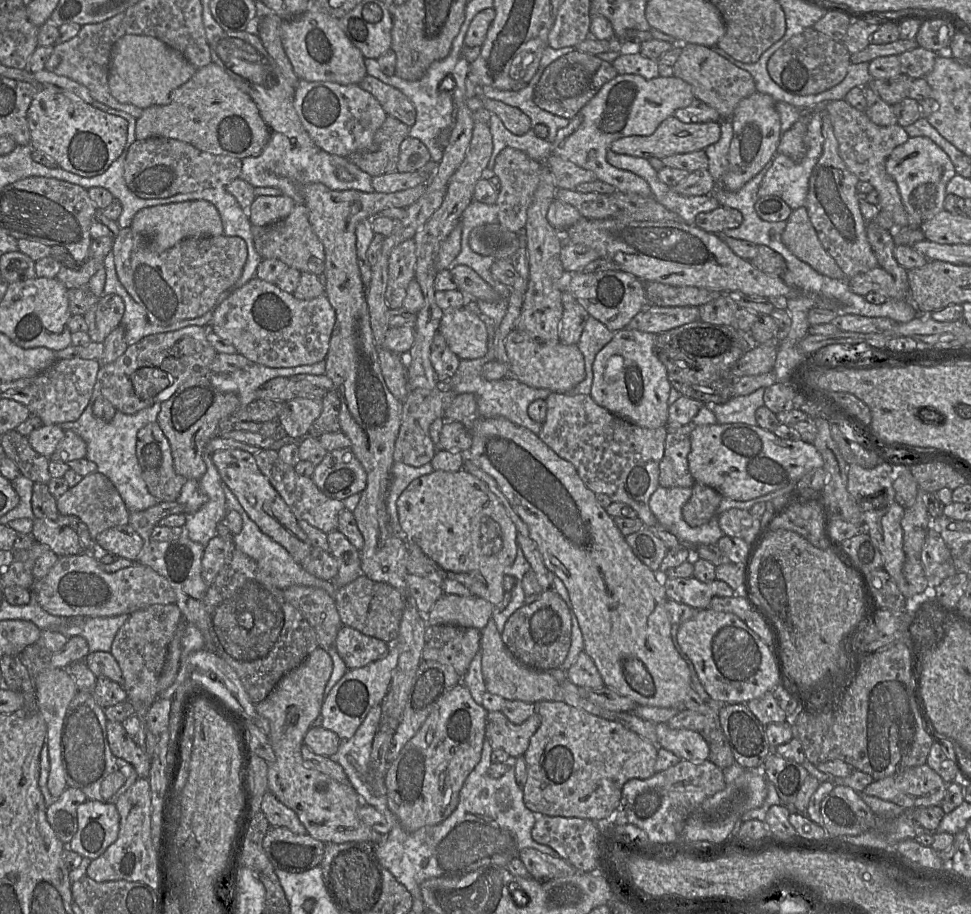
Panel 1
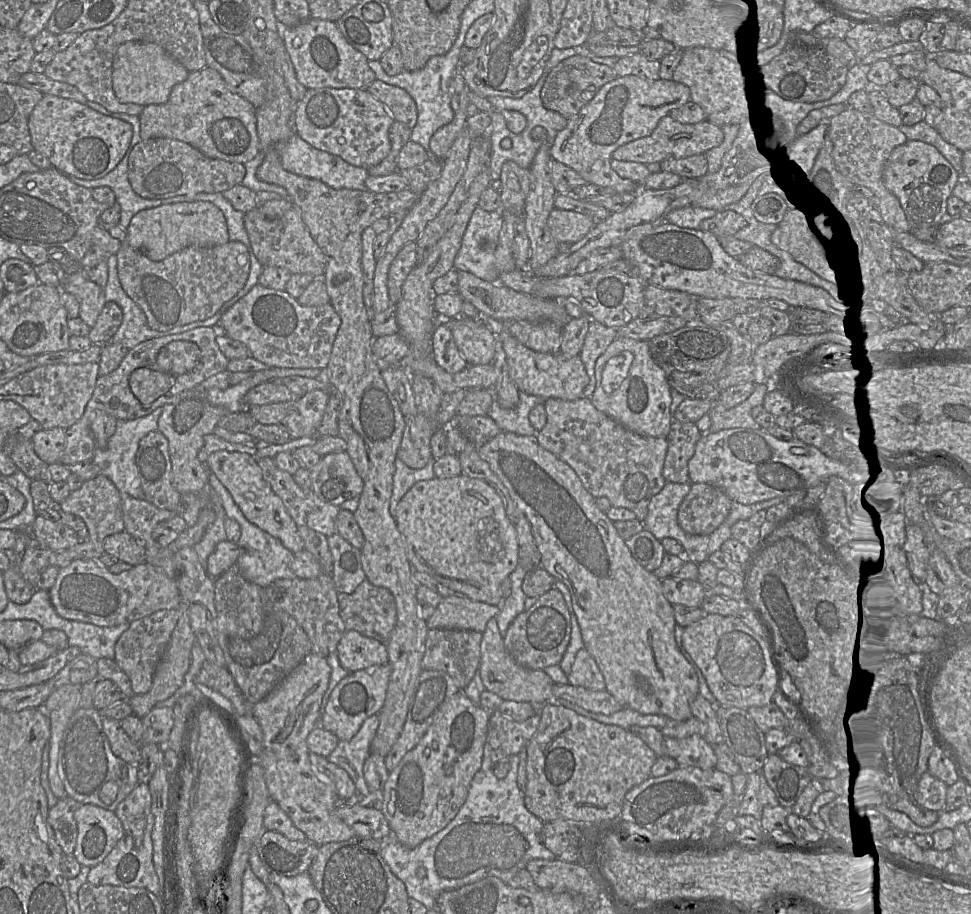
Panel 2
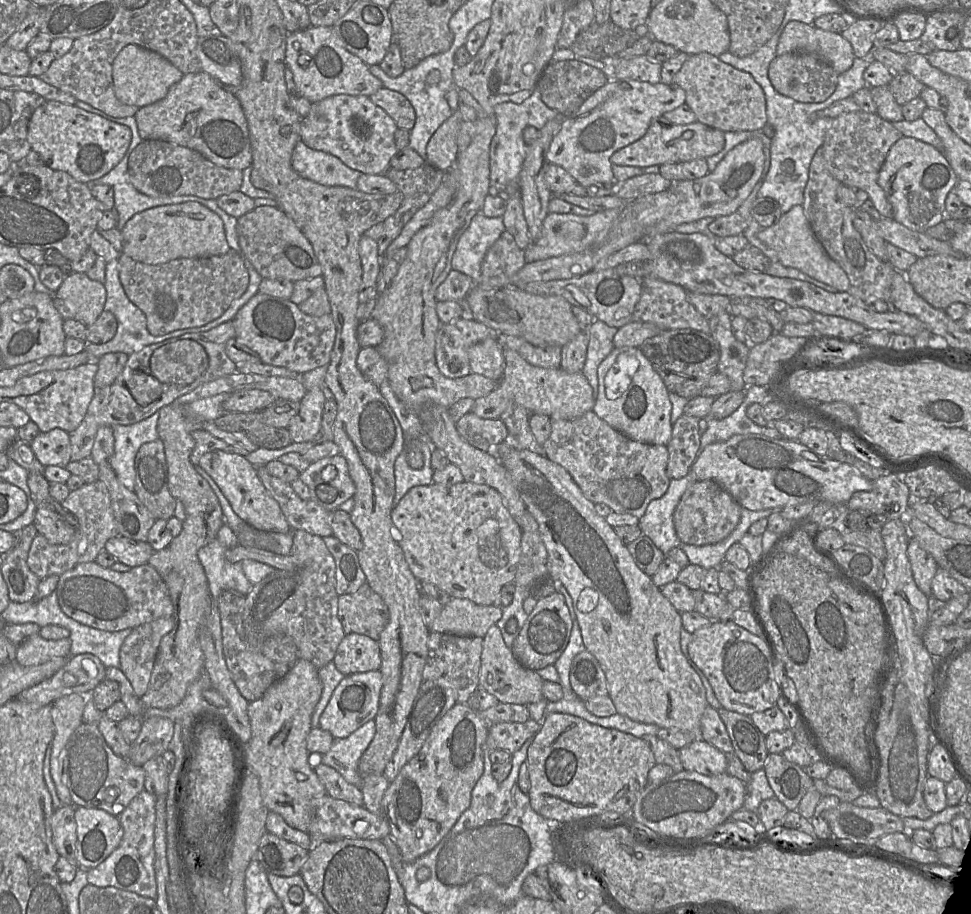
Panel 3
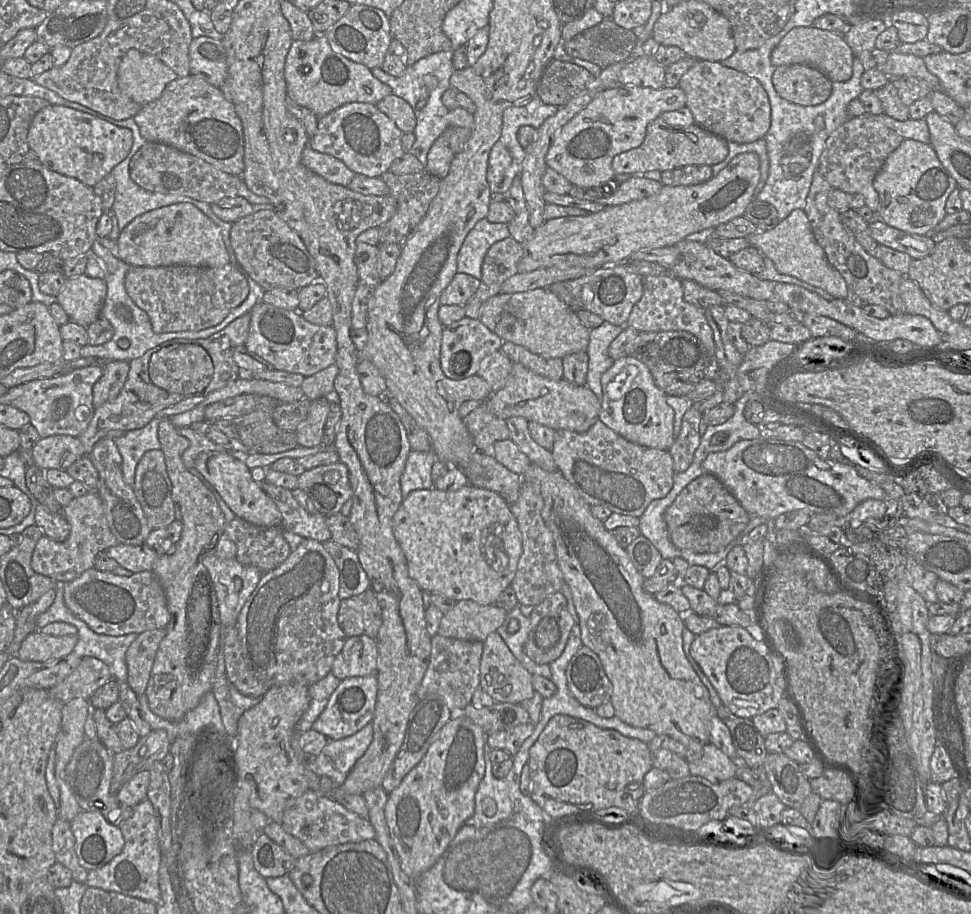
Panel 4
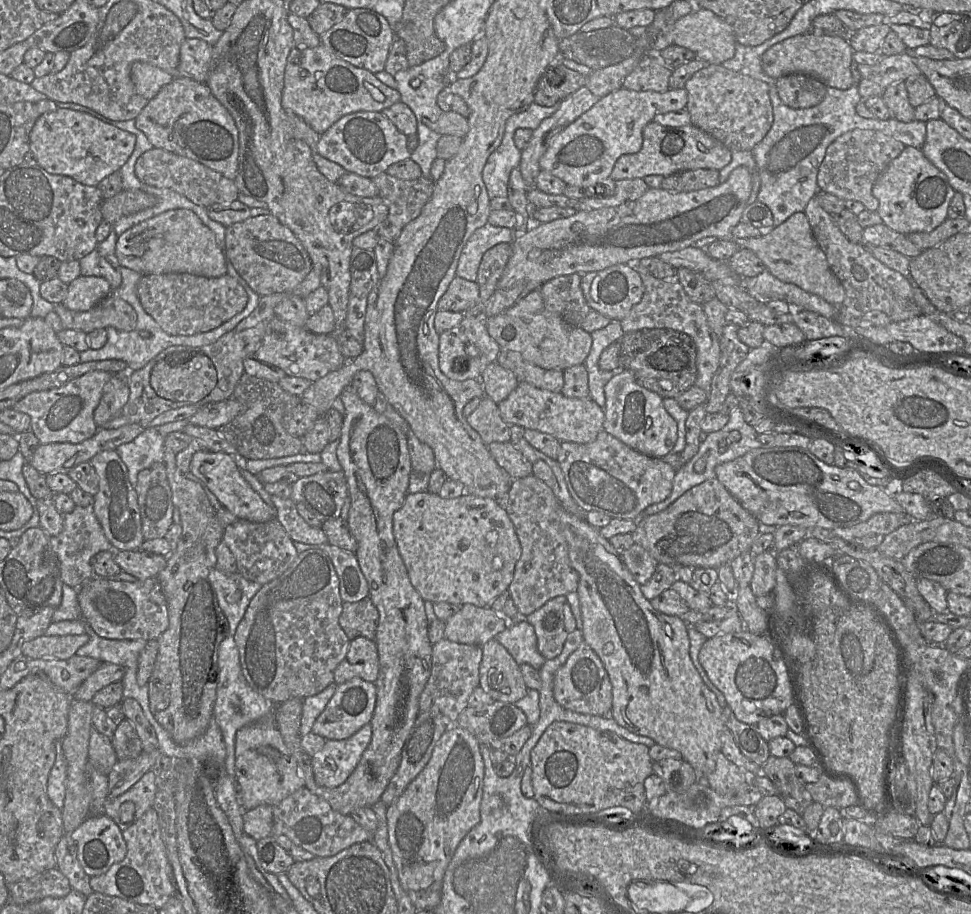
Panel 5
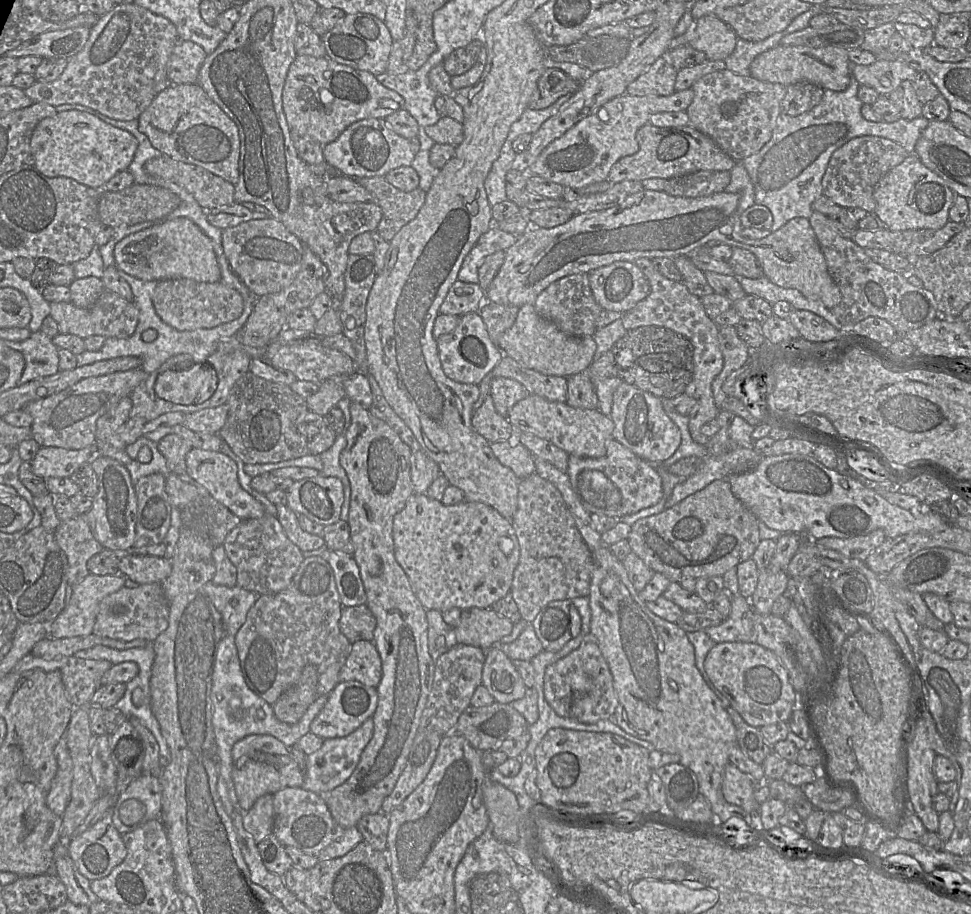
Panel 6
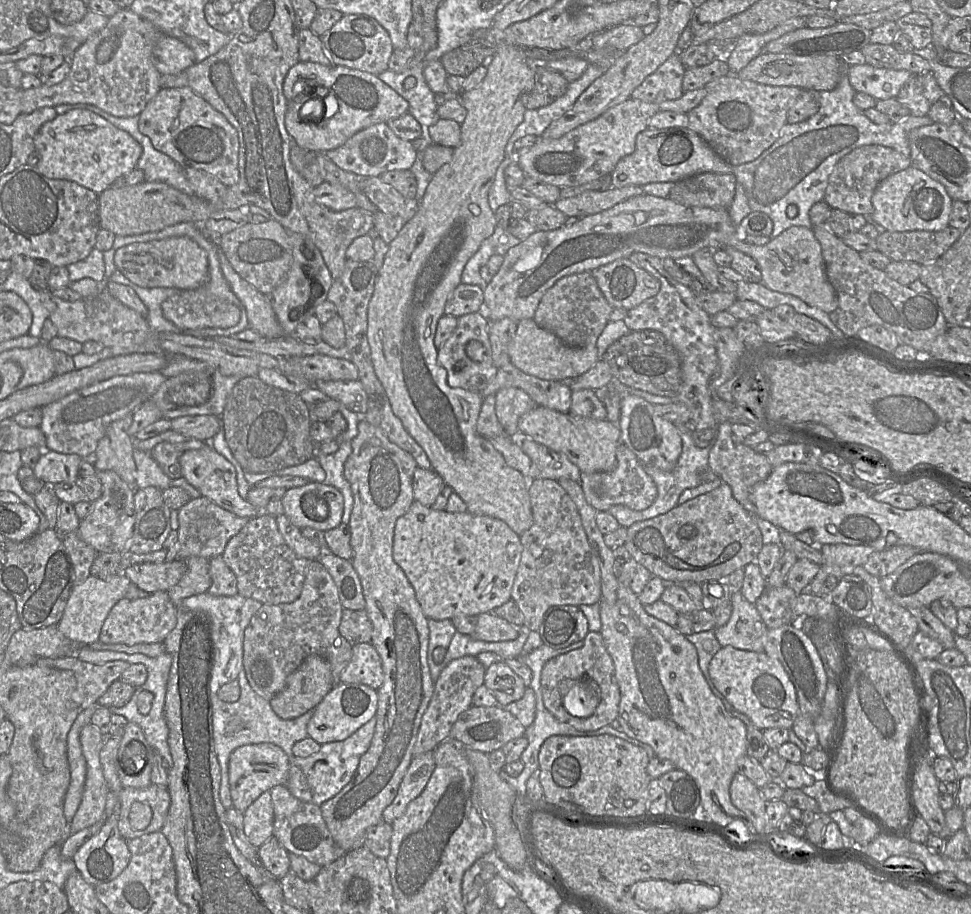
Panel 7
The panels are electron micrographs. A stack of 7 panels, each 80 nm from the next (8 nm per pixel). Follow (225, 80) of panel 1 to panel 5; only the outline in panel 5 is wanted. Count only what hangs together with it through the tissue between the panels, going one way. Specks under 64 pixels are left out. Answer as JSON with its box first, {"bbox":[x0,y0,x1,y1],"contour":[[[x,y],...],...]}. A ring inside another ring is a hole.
{"bbox":[135,77,239,180],"contour":[[[175,77],[153,99],[149,100],[135,121],[137,129],[144,133],[153,147],[190,158],[219,172],[230,180],[236,179],[239,156],[238,129],[231,114],[215,98],[206,83],[185,77]]]}

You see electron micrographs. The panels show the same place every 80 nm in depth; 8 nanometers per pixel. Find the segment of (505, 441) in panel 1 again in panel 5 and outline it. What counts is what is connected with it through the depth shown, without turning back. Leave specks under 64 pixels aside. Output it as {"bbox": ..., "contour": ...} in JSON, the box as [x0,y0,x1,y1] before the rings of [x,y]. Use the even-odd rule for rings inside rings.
{"bbox":[560,508,727,777],"contour":[[[563,508],[560,524],[568,544],[570,562],[579,575],[577,594],[584,642],[599,656],[612,684],[613,719],[632,733],[679,751],[682,759],[690,763],[700,777],[711,774],[716,767],[717,754],[721,752],[721,734],[727,727],[723,721],[722,707],[691,660],[688,625],[681,617],[666,615],[653,608],[650,600],[644,597],[641,585],[624,564],[623,556],[601,535],[598,528]]]}

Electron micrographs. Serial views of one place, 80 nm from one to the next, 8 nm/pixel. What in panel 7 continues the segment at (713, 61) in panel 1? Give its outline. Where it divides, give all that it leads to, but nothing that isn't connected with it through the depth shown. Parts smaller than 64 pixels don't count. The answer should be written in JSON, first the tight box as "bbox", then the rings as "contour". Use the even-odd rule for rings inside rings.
{"bbox":[688,74,802,166],"contour":[[[729,74],[712,80],[704,87],[706,94],[701,103],[688,113],[688,128],[697,133],[724,161],[738,166],[757,159],[778,138],[787,123],[787,112],[802,92],[798,87],[768,86],[743,80]]]}

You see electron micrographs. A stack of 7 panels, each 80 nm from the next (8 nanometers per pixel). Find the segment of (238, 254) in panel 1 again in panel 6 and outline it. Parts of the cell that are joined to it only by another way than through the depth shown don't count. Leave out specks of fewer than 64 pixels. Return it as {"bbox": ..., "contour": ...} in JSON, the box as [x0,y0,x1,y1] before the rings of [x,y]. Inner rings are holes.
{"bbox":[152,278,244,331],"contour":[[[172,278],[157,282],[152,302],[161,320],[178,331],[211,329],[231,322],[240,317],[244,307],[240,293],[222,281],[206,283],[187,278]]]}

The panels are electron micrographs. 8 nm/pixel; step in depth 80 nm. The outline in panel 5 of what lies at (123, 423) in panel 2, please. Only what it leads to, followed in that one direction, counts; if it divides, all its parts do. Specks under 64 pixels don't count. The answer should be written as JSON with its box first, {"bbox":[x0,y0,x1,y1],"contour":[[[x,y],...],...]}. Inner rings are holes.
{"bbox":[116,427,164,487],"contour":[[[145,427],[131,442],[116,449],[127,467],[129,481],[134,487],[140,471],[156,462],[164,462],[164,436],[157,427]]]}

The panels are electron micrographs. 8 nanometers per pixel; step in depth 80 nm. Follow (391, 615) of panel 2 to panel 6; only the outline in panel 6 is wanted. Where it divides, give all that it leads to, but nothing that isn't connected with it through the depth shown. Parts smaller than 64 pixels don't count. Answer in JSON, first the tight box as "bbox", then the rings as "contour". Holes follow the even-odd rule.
{"bbox":[339,604,376,644],"contour":[[[367,604],[342,605],[339,628],[351,644],[359,640],[373,642],[375,627],[376,618]]]}

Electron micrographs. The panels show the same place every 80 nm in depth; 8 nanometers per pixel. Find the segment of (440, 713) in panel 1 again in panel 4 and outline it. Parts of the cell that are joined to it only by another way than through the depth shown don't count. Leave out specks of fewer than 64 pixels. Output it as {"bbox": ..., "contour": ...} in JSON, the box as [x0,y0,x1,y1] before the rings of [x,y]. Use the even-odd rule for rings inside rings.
{"bbox":[384,714,487,878],"contour":[[[454,714],[454,716],[439,731],[423,759],[403,778],[400,785],[388,794],[388,800],[384,810],[389,834],[400,857],[402,870],[410,878],[415,878],[431,868],[446,851],[461,826],[466,820],[473,816],[475,809],[475,794],[485,775],[484,750],[487,743],[486,738],[487,734],[480,726],[462,714]]]}

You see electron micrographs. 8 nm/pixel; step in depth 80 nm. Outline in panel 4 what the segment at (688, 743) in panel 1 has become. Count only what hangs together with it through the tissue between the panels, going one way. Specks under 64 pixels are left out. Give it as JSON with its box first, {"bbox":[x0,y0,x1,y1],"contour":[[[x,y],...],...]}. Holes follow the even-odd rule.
{"bbox":[689,743,737,784],"contour":[[[708,743],[703,747],[701,758],[689,762],[689,770],[691,775],[703,777],[717,784],[736,777],[737,763],[714,744]]]}

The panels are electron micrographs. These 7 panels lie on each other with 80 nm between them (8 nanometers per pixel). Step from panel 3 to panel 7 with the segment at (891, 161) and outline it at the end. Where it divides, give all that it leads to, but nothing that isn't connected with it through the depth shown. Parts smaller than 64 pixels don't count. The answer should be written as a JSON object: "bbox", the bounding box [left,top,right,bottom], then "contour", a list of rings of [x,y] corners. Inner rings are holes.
{"bbox":[866,165,953,232],"contour":[[[911,165],[878,184],[872,196],[873,211],[866,218],[889,232],[941,231],[949,226],[952,202],[953,199],[940,182]]]}

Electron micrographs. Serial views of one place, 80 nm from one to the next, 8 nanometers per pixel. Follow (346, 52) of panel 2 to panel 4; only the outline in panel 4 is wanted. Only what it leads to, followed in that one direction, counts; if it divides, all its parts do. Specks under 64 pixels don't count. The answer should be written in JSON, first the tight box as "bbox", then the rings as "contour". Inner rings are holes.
{"bbox":[285,34,393,118],"contour":[[[316,34],[310,41],[293,40],[286,57],[285,80],[289,100],[311,110],[318,118],[352,102],[376,105],[380,100],[393,93],[388,85],[373,76],[371,69],[335,52],[325,34]]]}

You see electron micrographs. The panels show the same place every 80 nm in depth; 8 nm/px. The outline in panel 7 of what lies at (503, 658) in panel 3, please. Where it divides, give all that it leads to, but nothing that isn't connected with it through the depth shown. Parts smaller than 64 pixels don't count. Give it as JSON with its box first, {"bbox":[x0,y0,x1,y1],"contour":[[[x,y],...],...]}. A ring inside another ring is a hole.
{"bbox":[483,661,527,706],"contour":[[[504,661],[495,662],[485,670],[483,685],[496,698],[499,706],[520,700],[527,688]]]}

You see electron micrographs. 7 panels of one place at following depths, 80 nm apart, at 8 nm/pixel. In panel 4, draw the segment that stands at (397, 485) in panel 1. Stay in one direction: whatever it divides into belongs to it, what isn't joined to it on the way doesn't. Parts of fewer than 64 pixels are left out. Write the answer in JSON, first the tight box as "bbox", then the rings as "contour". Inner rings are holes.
{"bbox":[401,450,437,500],"contour":[[[411,450],[401,476],[401,492],[403,500],[413,490],[433,488],[431,470],[433,463],[437,460],[434,452],[419,452]]]}

